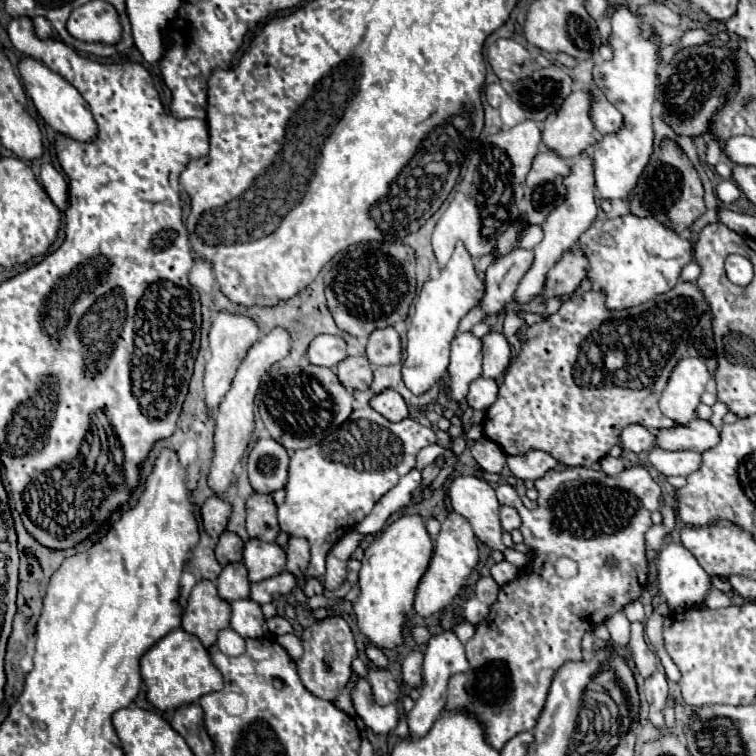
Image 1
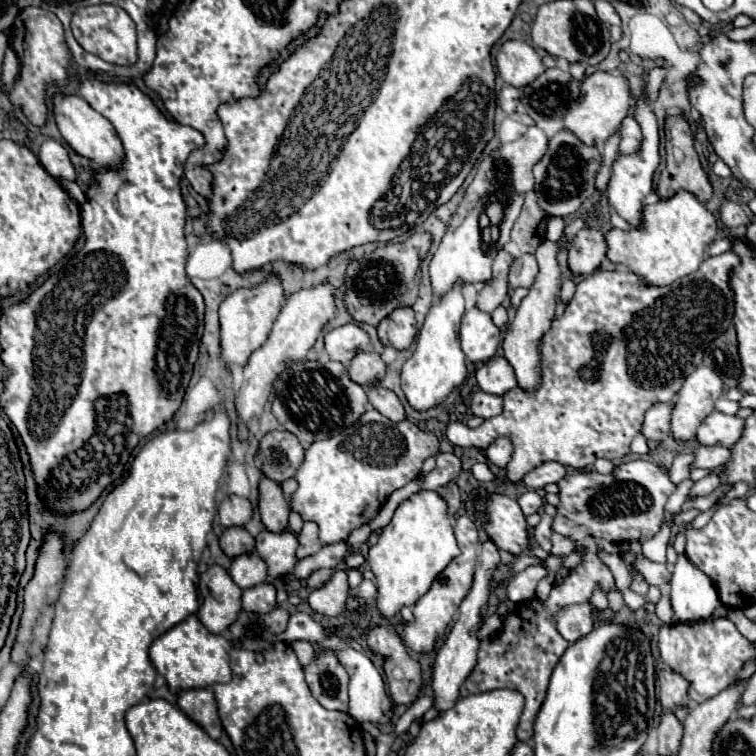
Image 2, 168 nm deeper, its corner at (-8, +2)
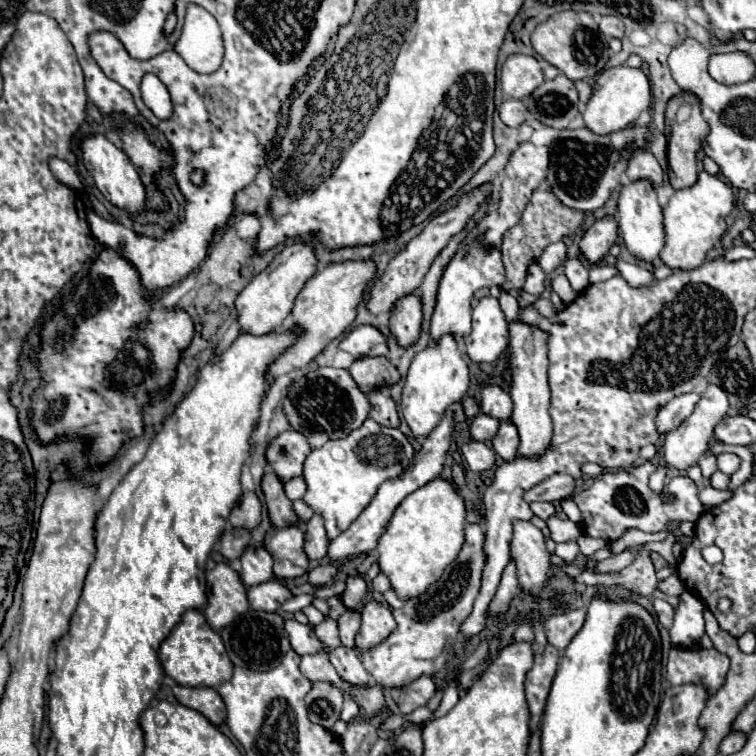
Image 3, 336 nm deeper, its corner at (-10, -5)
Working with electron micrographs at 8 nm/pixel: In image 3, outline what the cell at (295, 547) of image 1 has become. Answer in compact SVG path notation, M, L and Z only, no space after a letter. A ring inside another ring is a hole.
M313 515L305 531L305 553L311 561L323 561L327 557L327 547L329 547L329 539L323 525L323 517Z

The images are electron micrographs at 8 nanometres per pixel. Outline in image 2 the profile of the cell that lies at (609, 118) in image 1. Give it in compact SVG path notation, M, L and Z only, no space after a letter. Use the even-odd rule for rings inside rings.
M627 116L619 126L619 134L621 134L621 142L619 142L619 152L621 154L631 154L631 152L639 150L639 146L641 146L641 128L639 128L635 118Z

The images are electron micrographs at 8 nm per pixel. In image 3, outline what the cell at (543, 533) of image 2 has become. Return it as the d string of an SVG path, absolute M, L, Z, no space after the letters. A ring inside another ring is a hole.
M565 541L565 543L557 543L557 549L555 549L555 553L565 561L565 563L573 563L573 559L575 559L575 555L579 553L579 545L577 545L577 541Z

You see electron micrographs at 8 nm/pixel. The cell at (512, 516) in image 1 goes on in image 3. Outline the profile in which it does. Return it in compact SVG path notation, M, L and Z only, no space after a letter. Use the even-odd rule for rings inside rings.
M533 503L531 505L531 511L537 517L541 517L541 519L549 519L555 513L555 507L553 507L553 503Z

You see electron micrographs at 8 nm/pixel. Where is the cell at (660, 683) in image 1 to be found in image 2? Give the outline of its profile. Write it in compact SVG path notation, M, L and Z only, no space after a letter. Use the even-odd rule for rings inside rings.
M663 710L657 732L659 732L659 754L675 754L679 750L683 726L673 712Z

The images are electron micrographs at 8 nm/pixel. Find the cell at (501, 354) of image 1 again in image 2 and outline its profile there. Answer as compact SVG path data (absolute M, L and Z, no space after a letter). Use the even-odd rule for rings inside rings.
M495 356L477 370L477 384L489 394L503 396L517 384L517 378L513 376L513 368L509 368L505 356Z

